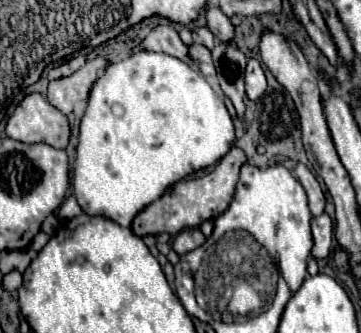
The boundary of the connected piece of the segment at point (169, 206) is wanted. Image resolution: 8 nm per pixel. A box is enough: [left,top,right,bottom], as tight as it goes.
[132,146,246,236]

